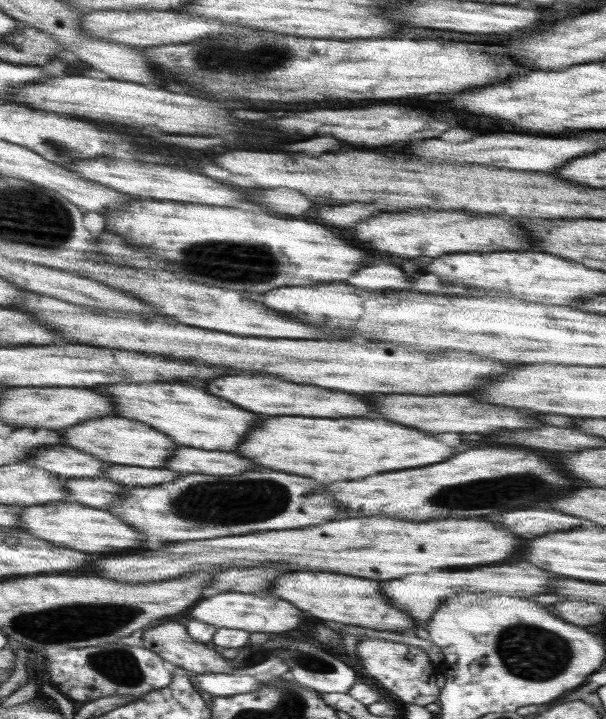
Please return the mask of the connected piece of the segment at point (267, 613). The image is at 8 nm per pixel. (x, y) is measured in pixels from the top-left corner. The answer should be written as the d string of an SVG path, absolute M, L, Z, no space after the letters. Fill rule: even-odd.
M222 592L212 598L198 602L190 616L206 624L224 626L224 628L244 628L248 632L286 632L296 628L302 622L302 610L292 606L290 602L276 598L276 596L256 596L256 594L242 594L242 592Z

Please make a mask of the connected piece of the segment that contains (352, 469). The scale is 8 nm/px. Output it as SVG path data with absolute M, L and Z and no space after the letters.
M266 418L262 426L256 428L248 438L248 442L240 444L238 450L242 456L252 458L254 462L264 464L266 468L272 466L272 470L292 472L314 478L318 482L338 482L338 480L358 480L366 478L378 472L390 472L390 470L404 470L404 468L416 468L416 466L428 466L442 462L454 454L452 446L446 446L438 442L434 434L420 432L416 428L408 428L396 422L386 420L370 420L370 418Z

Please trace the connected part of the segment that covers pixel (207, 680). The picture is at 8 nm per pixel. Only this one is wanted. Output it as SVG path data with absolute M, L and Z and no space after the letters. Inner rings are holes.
M195 673L190 682L196 690L200 689L214 696L234 696L260 688L260 681L250 675Z

